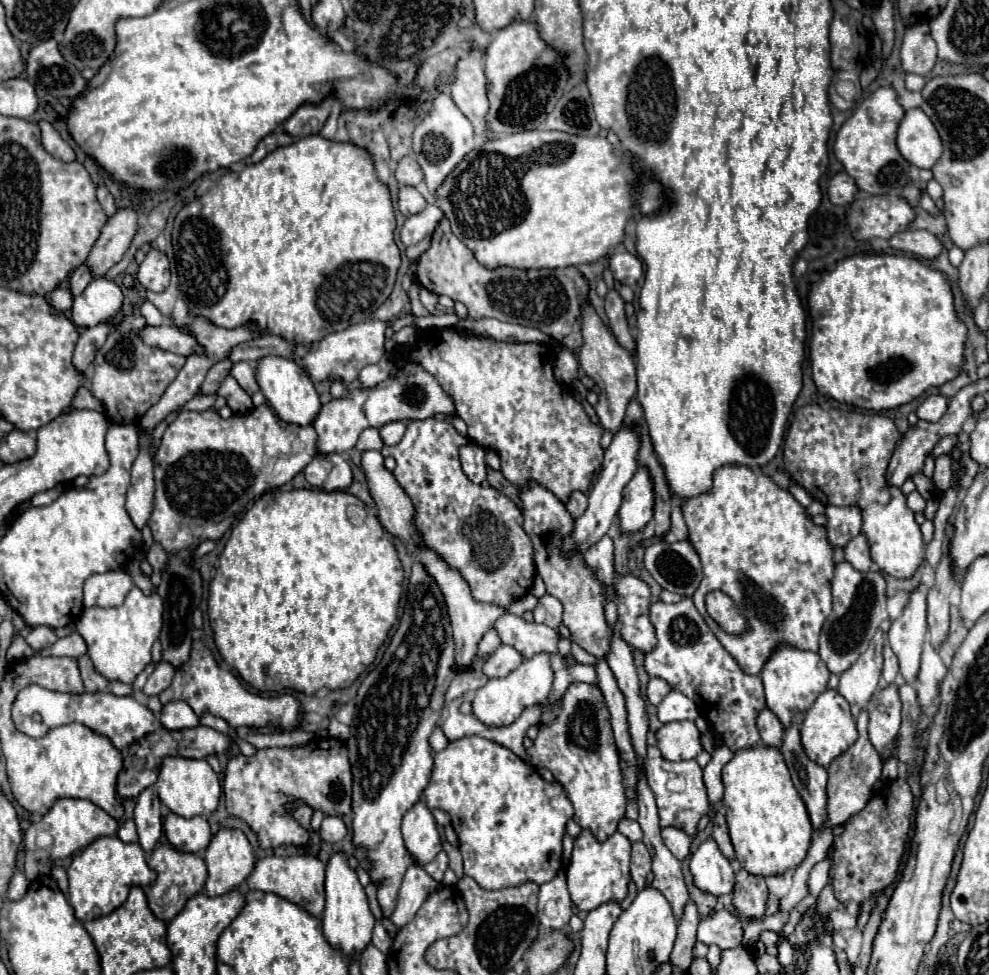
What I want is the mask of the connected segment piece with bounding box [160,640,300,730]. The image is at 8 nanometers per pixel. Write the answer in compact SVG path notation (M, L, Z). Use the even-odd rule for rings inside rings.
M194 640L190 660L176 670L170 688L160 694L162 704L168 704L172 700L186 702L198 716L204 716L204 714L220 716L232 728L238 728L238 726L258 728L258 726L282 726L284 724L284 730L294 730L298 724L298 716L300 716L300 702L290 694L260 696L260 694L248 692L232 672L226 672L216 664L212 652L204 646L202 640Z

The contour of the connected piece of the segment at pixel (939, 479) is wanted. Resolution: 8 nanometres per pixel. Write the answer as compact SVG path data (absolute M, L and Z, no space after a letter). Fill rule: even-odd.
M942 454L936 458L936 470L934 470L934 486L940 494L944 494L952 484L952 468L950 468L950 456Z

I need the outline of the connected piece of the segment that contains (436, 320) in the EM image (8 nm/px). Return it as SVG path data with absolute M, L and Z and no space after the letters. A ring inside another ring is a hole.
M436 314L436 316L426 316L426 318L418 318L418 326L420 328L448 328L448 326L456 326L460 320L460 316L456 314Z

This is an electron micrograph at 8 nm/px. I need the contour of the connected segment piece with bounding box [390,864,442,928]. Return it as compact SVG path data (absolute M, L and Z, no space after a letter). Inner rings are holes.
M412 864L406 874L404 874L404 880L402 880L402 886L400 886L400 894L398 894L398 904L396 904L396 910L394 914L390 916L392 922L402 928L404 924L408 924L416 910L428 900L428 896L432 892L436 892L442 884L436 882L424 868Z

